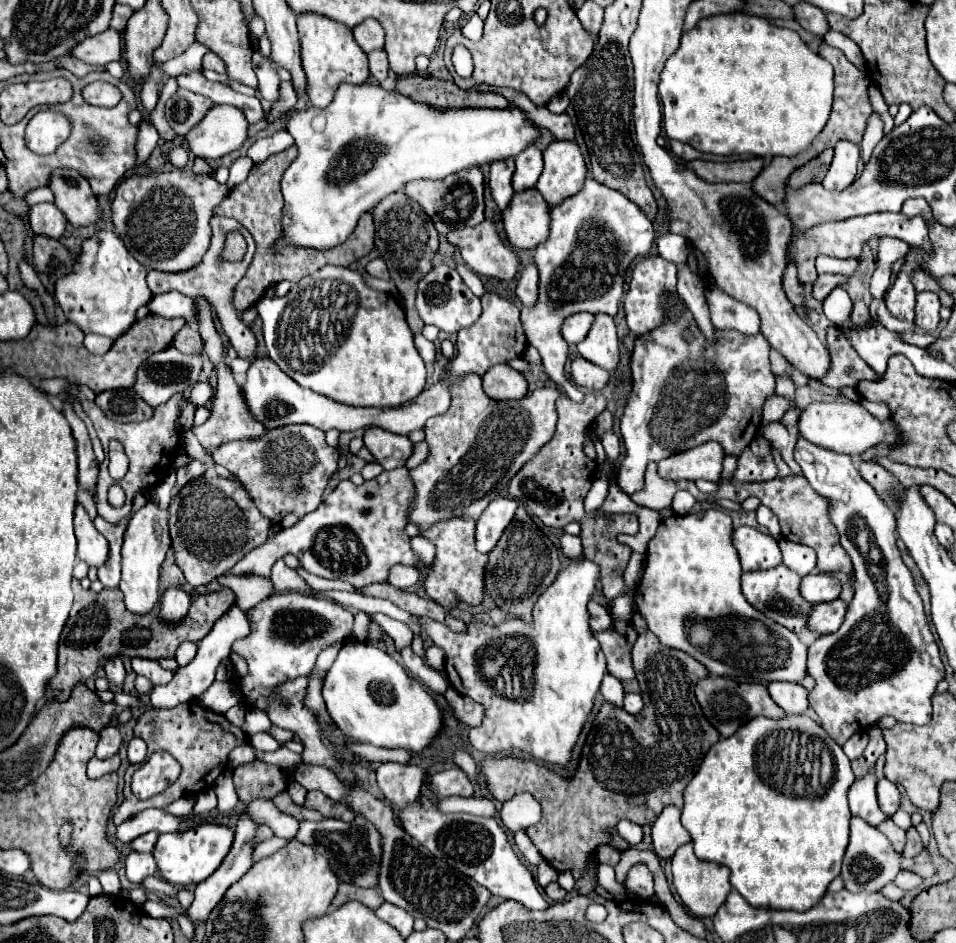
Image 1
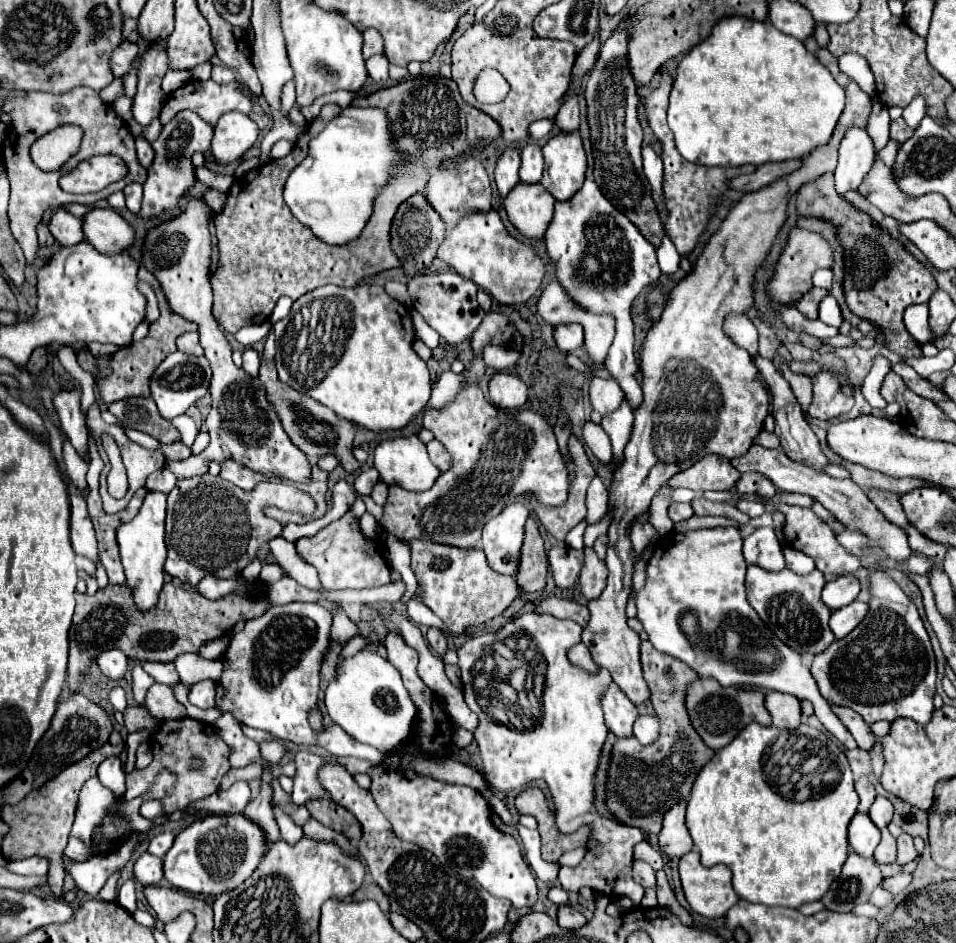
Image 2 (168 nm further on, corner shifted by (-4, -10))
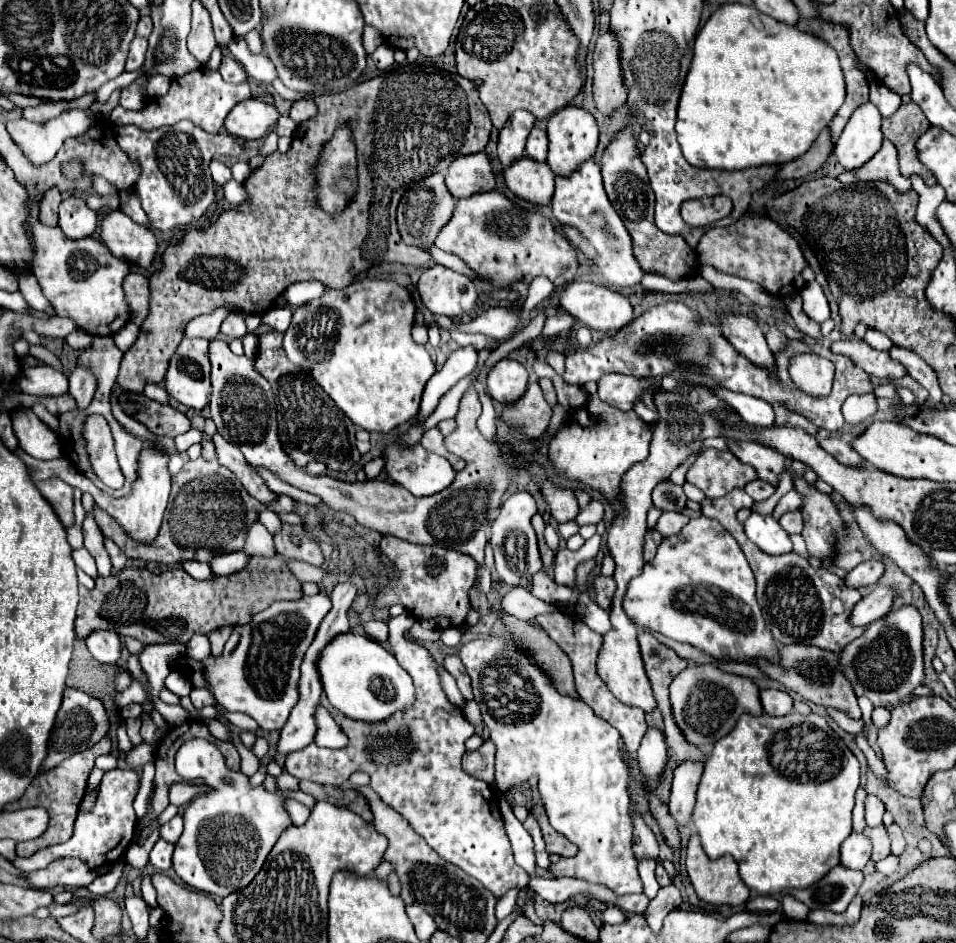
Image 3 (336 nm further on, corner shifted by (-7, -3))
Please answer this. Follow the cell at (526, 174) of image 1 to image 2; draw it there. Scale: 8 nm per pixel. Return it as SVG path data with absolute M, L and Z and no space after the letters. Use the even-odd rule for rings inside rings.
M526 144L522 148L522 166L520 166L520 180L526 184L536 184L542 178L544 158L538 144Z

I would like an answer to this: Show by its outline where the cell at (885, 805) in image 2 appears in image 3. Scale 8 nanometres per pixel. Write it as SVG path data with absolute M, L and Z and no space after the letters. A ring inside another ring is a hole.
M869 795L867 801L865 801L865 821L867 821L867 827L877 827L877 825L883 825L883 813L887 811L885 809L885 803L877 797L877 795Z

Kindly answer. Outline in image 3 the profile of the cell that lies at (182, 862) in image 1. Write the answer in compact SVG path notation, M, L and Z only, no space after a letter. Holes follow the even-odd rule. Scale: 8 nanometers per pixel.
M205 739L183 743L177 751L175 765L177 773L183 773L183 777L203 777L213 789L207 795L195 797L183 813L185 829L173 851L175 873L189 887L219 897L247 887L263 867L273 843L283 829L291 825L281 797L265 791L261 785L251 787L247 775L227 769L221 751ZM227 779L231 779L231 783L227 783Z

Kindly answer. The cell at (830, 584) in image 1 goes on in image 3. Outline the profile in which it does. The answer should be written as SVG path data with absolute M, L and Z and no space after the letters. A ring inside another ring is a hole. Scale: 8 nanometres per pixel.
M865 561L861 565L857 565L855 569L851 569L843 583L847 583L847 587L865 587L865 585L875 585L877 579L883 575L883 563L881 561Z

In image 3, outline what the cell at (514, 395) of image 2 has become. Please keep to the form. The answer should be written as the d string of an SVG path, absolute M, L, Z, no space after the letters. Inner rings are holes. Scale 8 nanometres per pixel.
M501 359L487 375L487 391L499 403L515 403L527 389L527 369L515 359Z

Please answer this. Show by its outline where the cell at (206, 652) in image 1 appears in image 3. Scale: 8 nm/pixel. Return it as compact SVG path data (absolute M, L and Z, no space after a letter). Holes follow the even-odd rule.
M197 687L197 689L191 691L189 697L191 697L191 703L193 703L197 709L201 709L201 707L205 707L205 705L215 707L215 697L211 697L209 687Z

